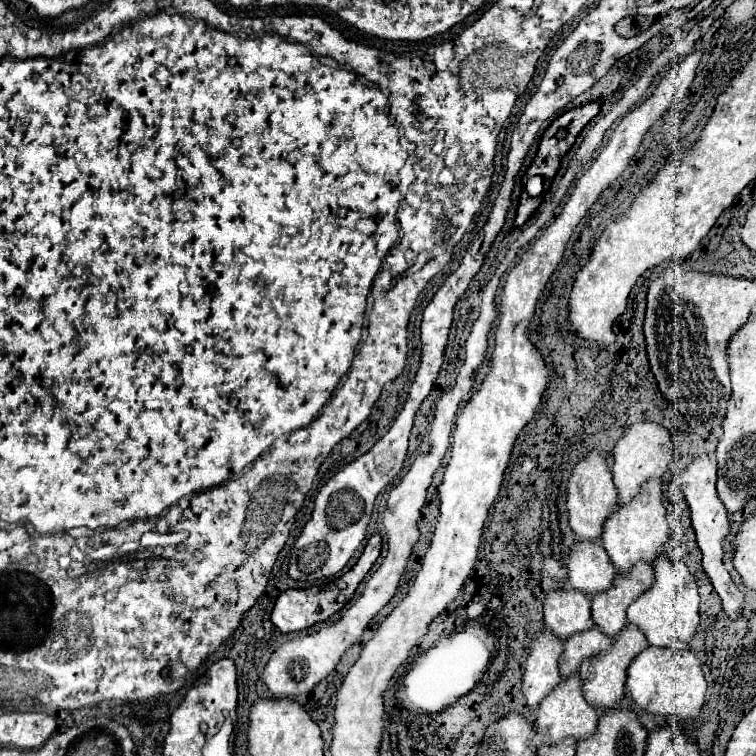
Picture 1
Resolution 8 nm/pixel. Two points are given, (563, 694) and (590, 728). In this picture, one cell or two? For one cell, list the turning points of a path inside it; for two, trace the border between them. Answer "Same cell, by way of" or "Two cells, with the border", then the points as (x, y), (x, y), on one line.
Same cell, by way of (567, 707), (565, 719)

